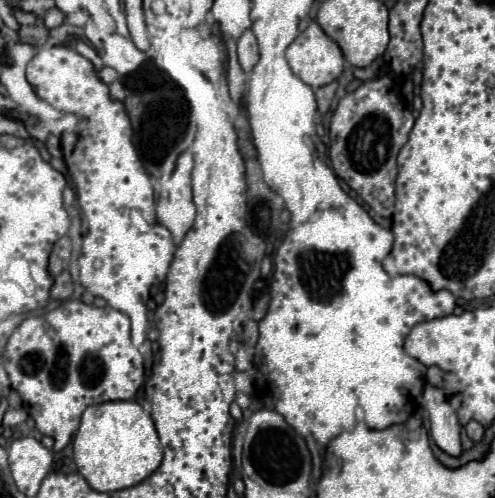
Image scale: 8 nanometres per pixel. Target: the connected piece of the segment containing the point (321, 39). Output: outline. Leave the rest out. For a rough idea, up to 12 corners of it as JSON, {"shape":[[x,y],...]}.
{"shape":[[318,22],[290,44],[292,72],[314,90],[340,78],[342,50]]}

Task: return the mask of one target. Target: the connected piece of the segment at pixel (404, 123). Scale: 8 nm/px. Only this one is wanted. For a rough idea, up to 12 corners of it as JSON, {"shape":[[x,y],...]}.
{"shape":[[388,76],[346,94],[330,162],[380,216],[414,116]]}

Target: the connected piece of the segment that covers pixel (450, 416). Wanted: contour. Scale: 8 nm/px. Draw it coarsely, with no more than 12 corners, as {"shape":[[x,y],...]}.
{"shape":[[426,384],[430,434],[450,456],[460,456],[460,422],[446,394]]}

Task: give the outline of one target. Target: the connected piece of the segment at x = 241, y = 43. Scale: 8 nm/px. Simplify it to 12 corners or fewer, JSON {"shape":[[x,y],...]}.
{"shape":[[252,30],[238,40],[238,60],[246,74],[259,60]]}

